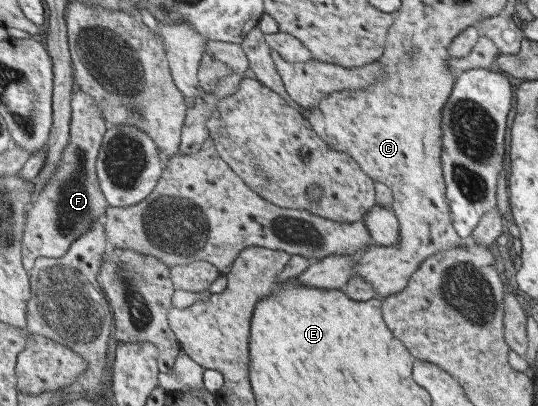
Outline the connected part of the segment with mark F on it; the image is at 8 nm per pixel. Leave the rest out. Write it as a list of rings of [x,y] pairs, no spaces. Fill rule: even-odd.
[[[81,91],[74,92],[72,108],[71,139],[67,149],[64,149],[62,164],[27,213],[24,262],[31,271],[38,258],[65,257],[73,240],[85,233],[107,211],[108,205],[100,190],[96,164],[108,121],[105,121],[103,111],[94,99]]]

